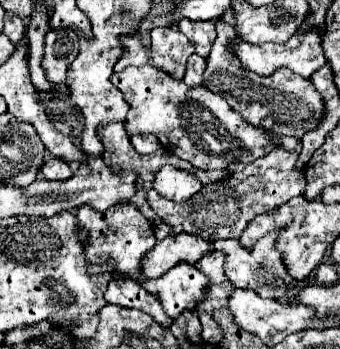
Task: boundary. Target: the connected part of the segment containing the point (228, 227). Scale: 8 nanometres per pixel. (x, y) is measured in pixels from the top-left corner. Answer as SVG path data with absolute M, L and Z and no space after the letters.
M277 137L281 143L277 149L273 149L263 159L257 159L255 163L247 167L239 167L235 175L229 175L229 179L223 179L221 183L205 185L195 197L191 197L185 203L167 201L165 197L159 197L155 189L147 193L151 209L171 227L171 235L189 233L197 235L205 241L217 241L217 239L239 239L245 227L261 213L269 213L285 205L289 199L303 195L305 191L305 177L297 169L297 153L301 151L301 143L295 137Z

